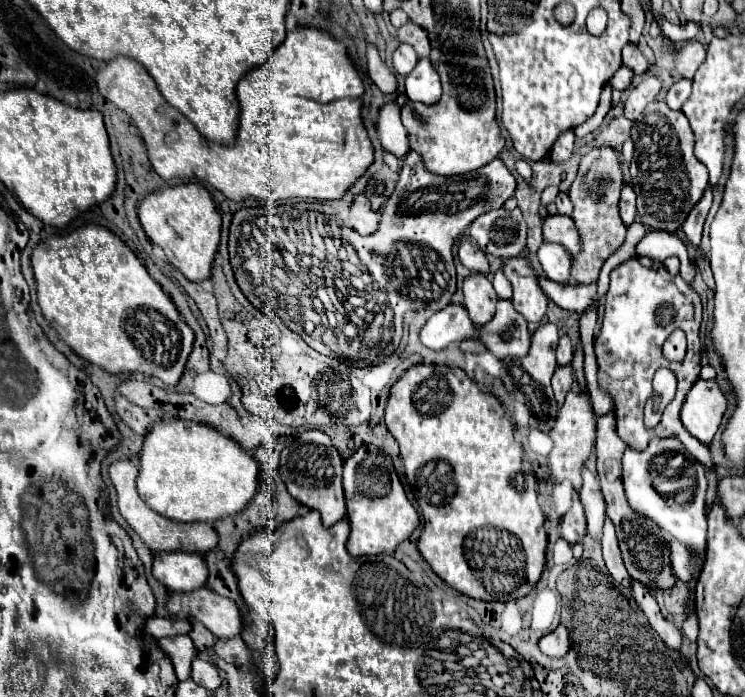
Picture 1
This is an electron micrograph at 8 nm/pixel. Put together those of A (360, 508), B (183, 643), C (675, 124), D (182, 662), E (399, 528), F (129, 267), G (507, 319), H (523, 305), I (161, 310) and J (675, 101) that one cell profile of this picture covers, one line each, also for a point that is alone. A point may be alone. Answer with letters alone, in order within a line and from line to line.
A E
B D
C
F I
G
H
J

